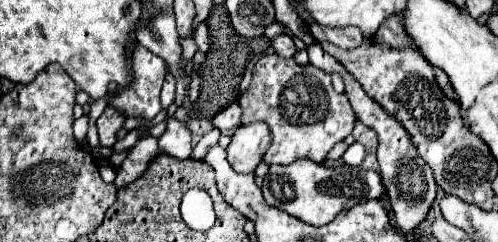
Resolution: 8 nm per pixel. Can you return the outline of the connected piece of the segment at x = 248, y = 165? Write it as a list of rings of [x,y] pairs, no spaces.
[[[249,123],[241,125],[227,147],[229,163],[239,173],[253,173],[261,163],[263,153],[271,145],[271,131],[265,123]]]

